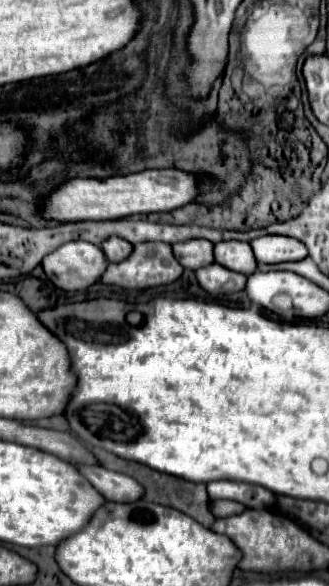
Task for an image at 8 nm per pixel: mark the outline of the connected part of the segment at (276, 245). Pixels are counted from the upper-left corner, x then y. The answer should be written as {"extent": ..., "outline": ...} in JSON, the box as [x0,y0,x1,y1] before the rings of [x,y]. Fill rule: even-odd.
{"extent":[251,235,307,263],"outline":[[[265,235],[251,241],[257,263],[283,263],[301,261],[307,257],[307,249],[301,241],[283,235]]]}

